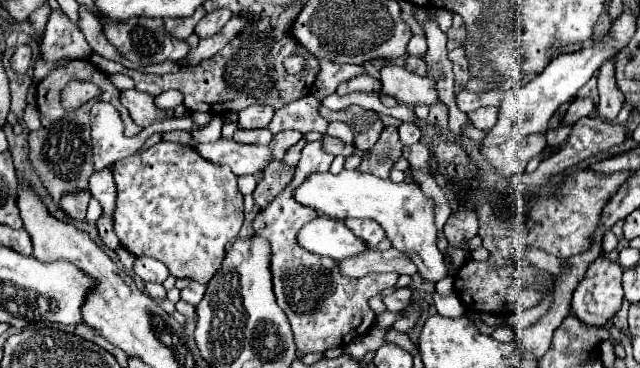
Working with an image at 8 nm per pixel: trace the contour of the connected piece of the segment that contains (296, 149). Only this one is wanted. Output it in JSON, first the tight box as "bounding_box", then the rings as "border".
{"bounding_box":[282,139,307,167],"border":[[[301,139],[298,143],[290,147],[284,155],[282,161],[290,167],[296,166],[299,162],[301,151],[306,143],[307,141],[305,139]]]}

